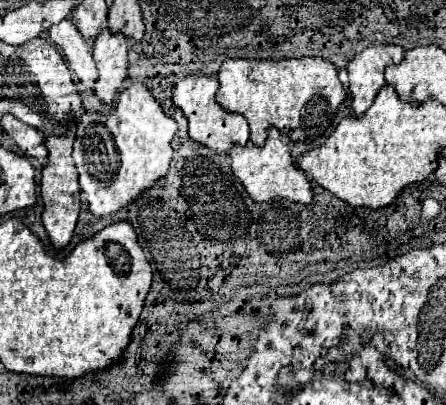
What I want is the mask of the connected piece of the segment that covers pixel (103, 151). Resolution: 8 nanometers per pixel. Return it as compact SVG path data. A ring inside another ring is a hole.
M134 82L120 92L118 102L108 112L84 110L76 124L72 158L78 168L80 190L88 200L90 212L96 216L112 214L162 178L170 166L170 140L176 128L178 124L174 118L162 110L152 92L140 82Z

